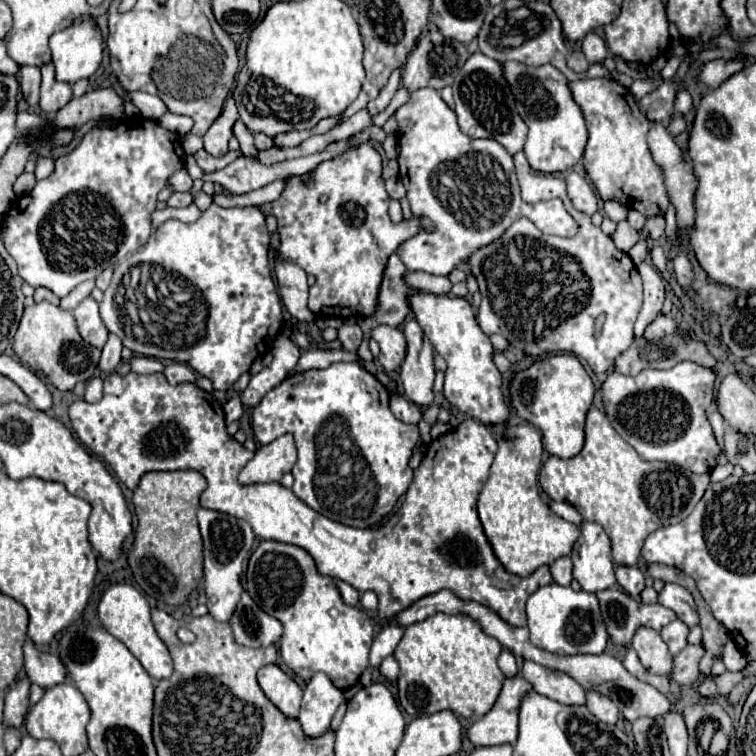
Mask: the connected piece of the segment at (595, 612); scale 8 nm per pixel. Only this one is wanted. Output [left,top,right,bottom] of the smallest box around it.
[526,583,608,655]

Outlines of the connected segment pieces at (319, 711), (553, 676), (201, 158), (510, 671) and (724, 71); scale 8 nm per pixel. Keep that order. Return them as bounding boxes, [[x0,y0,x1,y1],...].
[[298,673,346,739],[522,661,586,705],[194,149,243,172],[498,649,520,677],[698,59,744,89]]

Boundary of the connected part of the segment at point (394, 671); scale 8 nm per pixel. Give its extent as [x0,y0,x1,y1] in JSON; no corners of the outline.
[380,655,400,683]

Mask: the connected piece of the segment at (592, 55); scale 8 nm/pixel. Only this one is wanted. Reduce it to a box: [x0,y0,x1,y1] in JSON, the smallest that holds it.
[582,33,608,65]

